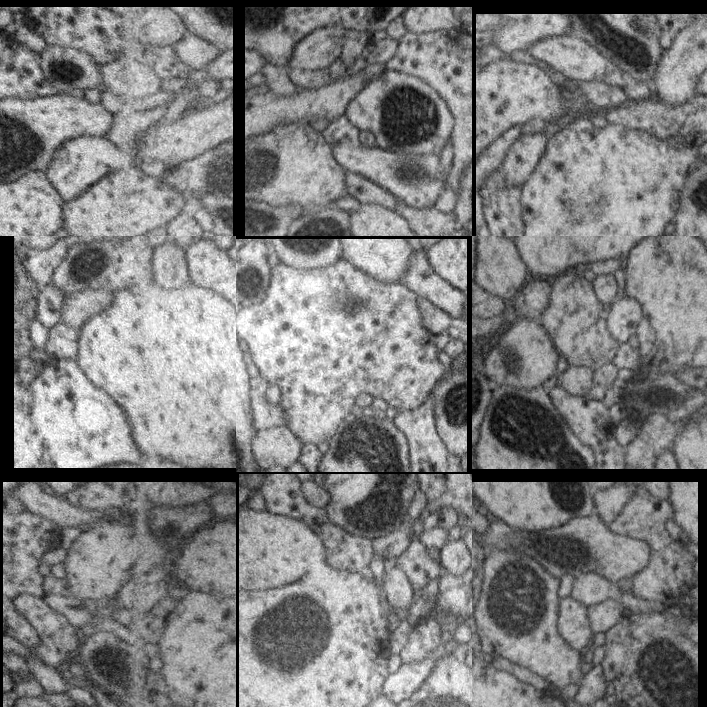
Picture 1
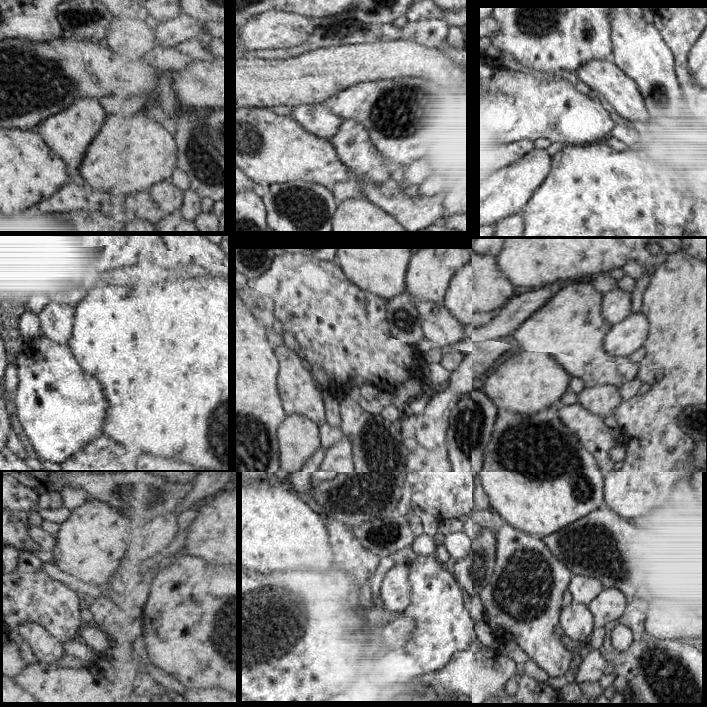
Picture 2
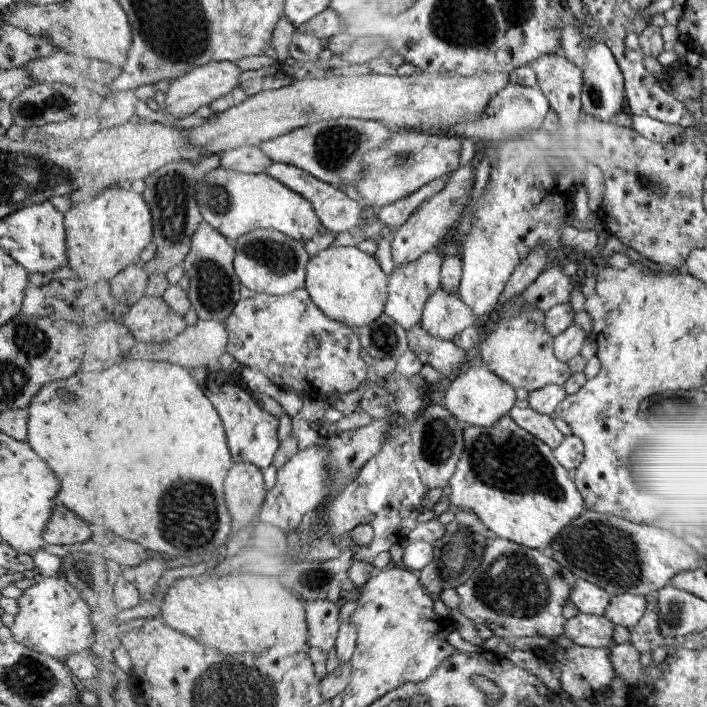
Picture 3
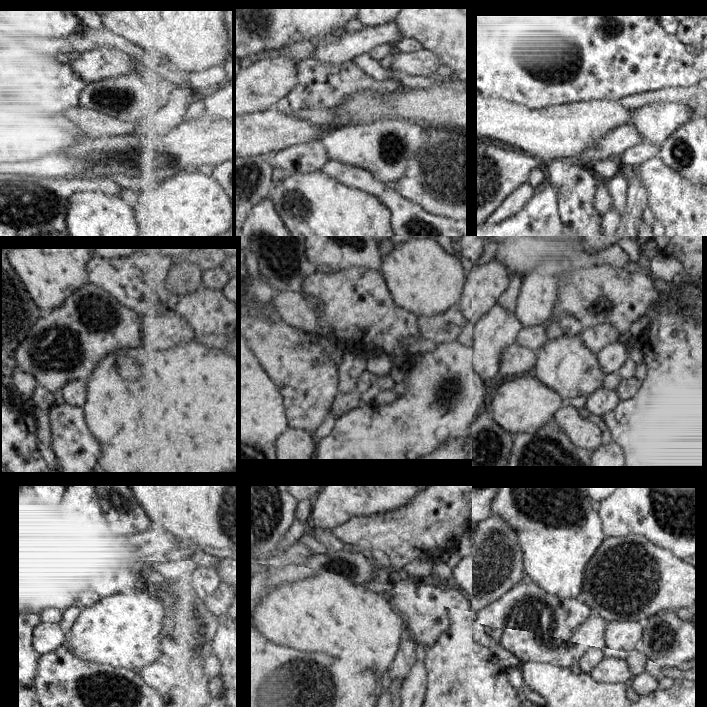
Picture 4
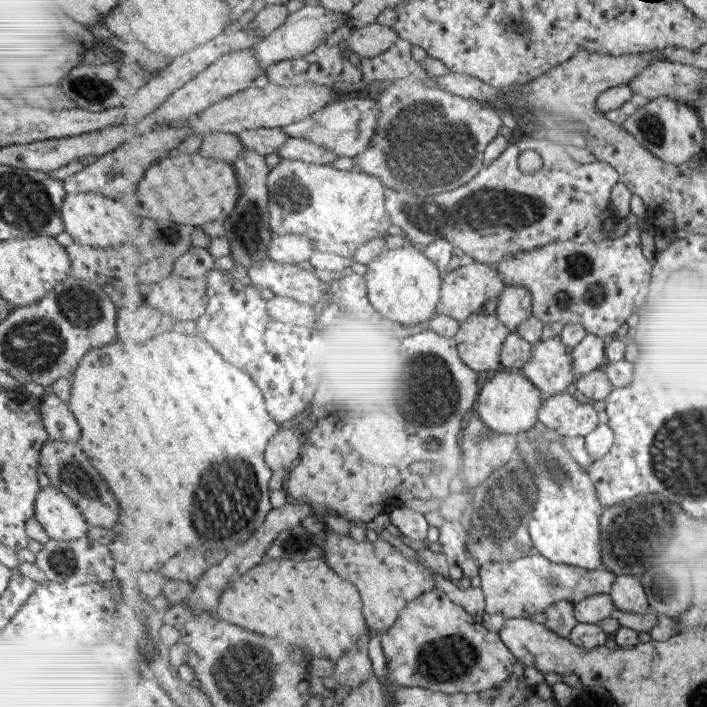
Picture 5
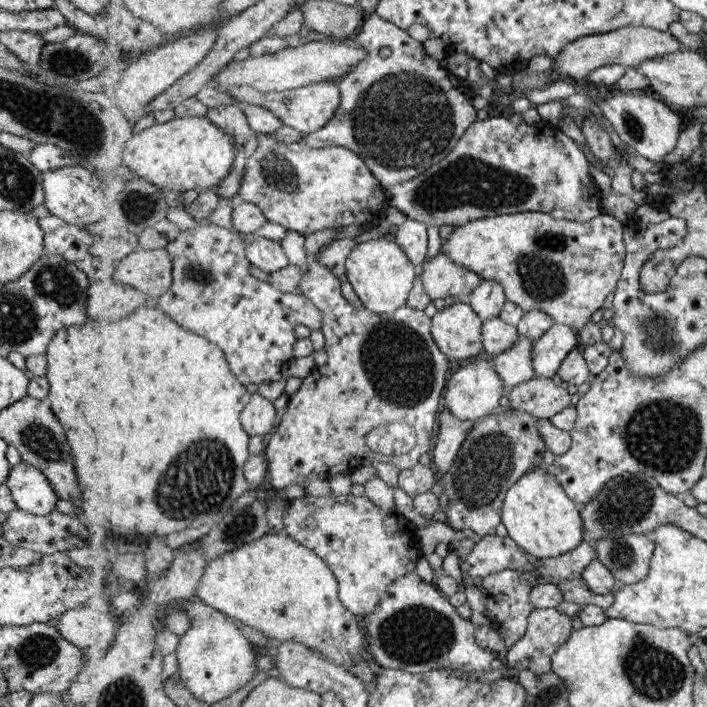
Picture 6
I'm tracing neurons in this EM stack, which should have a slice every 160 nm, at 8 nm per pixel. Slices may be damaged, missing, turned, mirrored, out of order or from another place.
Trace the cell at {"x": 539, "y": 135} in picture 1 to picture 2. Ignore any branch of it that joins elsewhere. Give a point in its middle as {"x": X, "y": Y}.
{"x": 504, "y": 195}

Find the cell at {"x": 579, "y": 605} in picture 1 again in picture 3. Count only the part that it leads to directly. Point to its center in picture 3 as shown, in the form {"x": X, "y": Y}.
{"x": 590, "y": 631}

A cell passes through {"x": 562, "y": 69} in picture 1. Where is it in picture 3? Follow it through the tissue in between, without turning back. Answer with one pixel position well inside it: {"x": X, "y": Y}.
{"x": 562, "y": 81}

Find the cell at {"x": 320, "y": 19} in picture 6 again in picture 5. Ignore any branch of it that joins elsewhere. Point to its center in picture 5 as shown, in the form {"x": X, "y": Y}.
{"x": 369, "y": 42}

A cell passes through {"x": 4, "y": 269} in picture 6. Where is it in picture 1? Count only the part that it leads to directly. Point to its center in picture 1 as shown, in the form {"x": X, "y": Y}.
{"x": 17, "y": 217}

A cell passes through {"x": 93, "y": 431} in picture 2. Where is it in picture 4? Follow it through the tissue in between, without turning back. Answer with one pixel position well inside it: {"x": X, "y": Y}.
{"x": 75, "y": 450}

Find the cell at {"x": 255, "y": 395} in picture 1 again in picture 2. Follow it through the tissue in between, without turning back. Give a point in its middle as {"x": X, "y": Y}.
{"x": 299, "y": 390}

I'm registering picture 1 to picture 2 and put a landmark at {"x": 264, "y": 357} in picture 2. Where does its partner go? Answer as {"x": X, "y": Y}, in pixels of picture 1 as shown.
{"x": 239, "y": 378}

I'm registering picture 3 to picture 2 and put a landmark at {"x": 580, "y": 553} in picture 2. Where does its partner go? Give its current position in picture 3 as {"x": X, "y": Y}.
{"x": 575, "y": 556}

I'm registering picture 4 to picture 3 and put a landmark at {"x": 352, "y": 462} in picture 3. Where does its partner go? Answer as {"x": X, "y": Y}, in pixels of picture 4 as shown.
{"x": 401, "y": 441}

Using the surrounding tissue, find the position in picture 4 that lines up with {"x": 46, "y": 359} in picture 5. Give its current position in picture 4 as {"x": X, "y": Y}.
{"x": 63, "y": 374}

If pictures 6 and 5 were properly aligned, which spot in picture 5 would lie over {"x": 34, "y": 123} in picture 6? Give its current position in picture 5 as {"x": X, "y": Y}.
{"x": 54, "y": 160}

